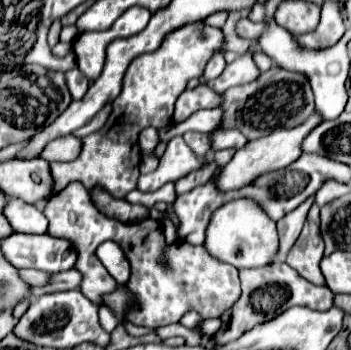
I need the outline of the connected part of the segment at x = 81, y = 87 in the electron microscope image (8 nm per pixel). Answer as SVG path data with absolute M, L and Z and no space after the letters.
M76 67L70 69L70 71L66 71L64 75L66 75L66 85L70 89L72 99L82 99L86 95L88 87L90 87L90 81Z

